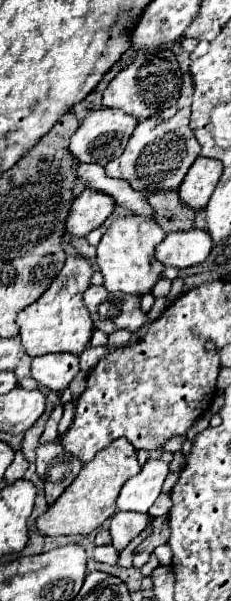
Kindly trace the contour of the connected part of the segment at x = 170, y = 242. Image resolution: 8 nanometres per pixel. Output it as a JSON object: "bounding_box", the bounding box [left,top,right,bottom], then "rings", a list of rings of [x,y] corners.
{"bounding_box":[155,229,213,269],"rings":[[[191,229],[191,231],[173,231],[155,247],[155,257],[163,265],[173,265],[177,269],[185,269],[197,263],[203,263],[211,253],[213,241],[207,231]]]}

